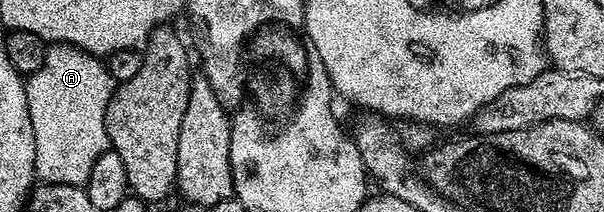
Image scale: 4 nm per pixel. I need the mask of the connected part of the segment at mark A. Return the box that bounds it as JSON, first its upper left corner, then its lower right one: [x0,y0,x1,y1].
[25,44,114,187]

